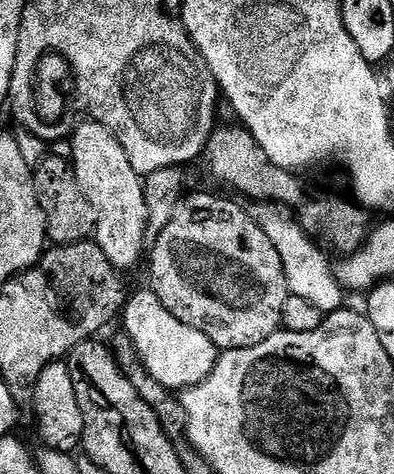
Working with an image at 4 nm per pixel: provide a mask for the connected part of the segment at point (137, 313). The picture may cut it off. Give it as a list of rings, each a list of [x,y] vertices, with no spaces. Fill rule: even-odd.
[[[145,289],[129,298],[122,308],[122,320],[143,364],[152,376],[169,389],[187,389],[206,381],[218,360],[218,348],[206,333],[178,321],[158,301],[155,291]]]

